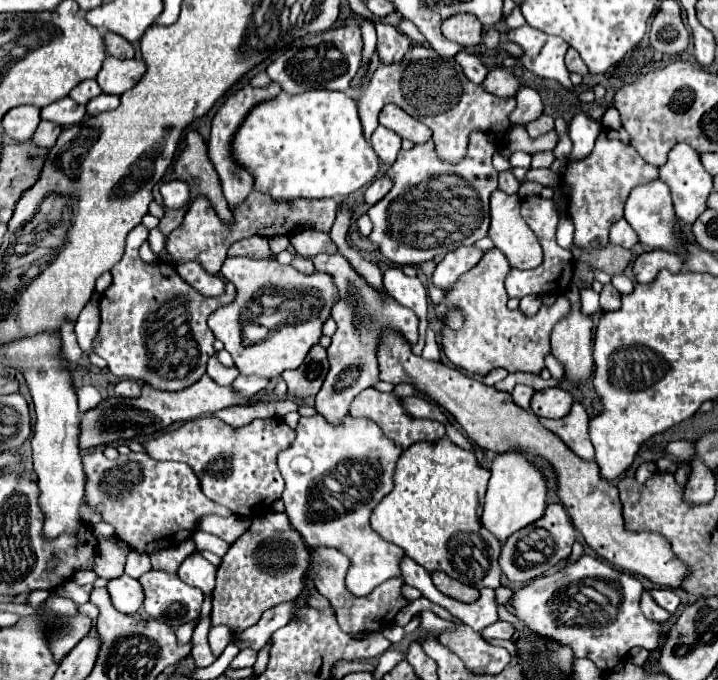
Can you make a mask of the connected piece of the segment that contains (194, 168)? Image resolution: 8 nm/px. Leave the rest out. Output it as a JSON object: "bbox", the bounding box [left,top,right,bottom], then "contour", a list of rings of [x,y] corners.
{"bbox":[153,130,233,222],"contour":[[[189,130],[185,136],[185,144],[187,144],[187,148],[185,148],[185,152],[179,154],[179,158],[173,166],[173,172],[165,174],[165,178],[153,188],[153,194],[159,196],[159,186],[163,182],[183,180],[189,184],[191,200],[197,194],[205,194],[211,200],[213,208],[217,210],[219,218],[223,218],[223,222],[231,222],[233,214],[227,208],[227,200],[223,198],[219,176],[215,174],[215,168],[207,156],[207,146],[205,146],[203,138],[195,130]]]}

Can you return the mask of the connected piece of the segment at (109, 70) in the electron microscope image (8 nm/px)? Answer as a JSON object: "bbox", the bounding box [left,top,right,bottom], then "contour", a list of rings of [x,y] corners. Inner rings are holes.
{"bbox":[97,56,147,94],"contour":[[[107,56],[103,68],[97,74],[97,82],[107,94],[123,94],[125,90],[133,88],[139,78],[143,78],[145,68],[147,66],[143,60],[119,60]]]}

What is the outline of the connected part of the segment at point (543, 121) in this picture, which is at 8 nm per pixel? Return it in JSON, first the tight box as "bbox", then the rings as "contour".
{"bbox":[525,114,554,138],"contour":[[[542,114],[537,120],[525,126],[531,138],[537,138],[554,129],[554,121],[548,121],[547,114]]]}

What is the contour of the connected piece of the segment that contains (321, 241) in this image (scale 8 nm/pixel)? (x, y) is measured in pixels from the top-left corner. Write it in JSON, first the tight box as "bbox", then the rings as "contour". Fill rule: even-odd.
{"bbox":[291,230,337,258],"contour":[[[305,230],[305,232],[293,234],[291,244],[295,246],[297,254],[301,254],[305,258],[313,258],[321,252],[325,252],[325,254],[335,254],[337,252],[337,246],[331,242],[329,234],[323,234],[319,230]]]}

